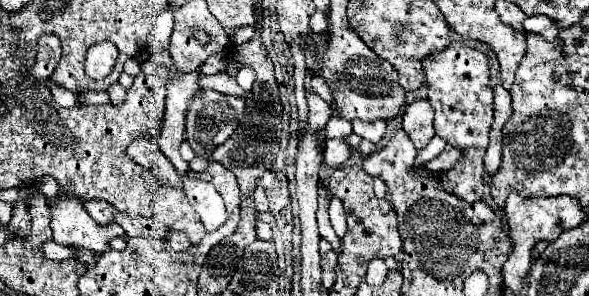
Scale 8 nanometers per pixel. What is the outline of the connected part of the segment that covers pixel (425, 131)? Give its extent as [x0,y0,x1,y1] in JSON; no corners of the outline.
[402,100,434,150]

